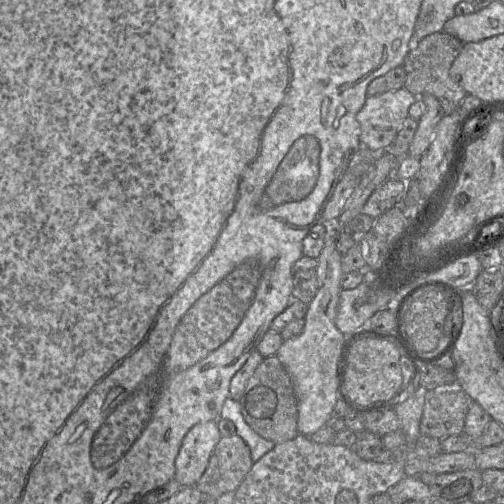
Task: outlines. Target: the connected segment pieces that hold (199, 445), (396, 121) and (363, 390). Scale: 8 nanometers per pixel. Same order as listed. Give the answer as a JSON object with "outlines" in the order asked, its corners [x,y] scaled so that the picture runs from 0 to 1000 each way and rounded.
{"outlines":[[[[429,835],[389,841],[371,857],[347,913],[345,950],[361,966],[385,964],[399,948],[438,869]]],[[[802,173],[728,190],[722,210],[708,226],[716,252],[716,288],[736,298],[774,296],[825,196]]],[[[720,671],[702,679],[687,712],[687,734],[679,750],[679,770],[685,784],[712,804],[736,804],[754,798],[784,798],[800,778],[800,746],[796,728],[796,694],[806,704],[798,685],[780,671]]]]}

